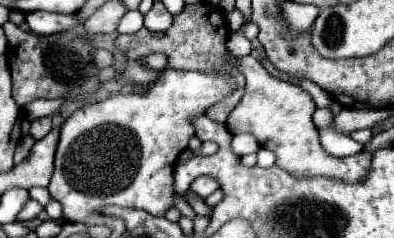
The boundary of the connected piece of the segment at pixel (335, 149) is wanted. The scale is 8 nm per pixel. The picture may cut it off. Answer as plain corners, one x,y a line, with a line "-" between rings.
329,123
325,129
319,129
319,139
321,139
323,149
327,153
331,153
333,157
347,157
347,155
355,155
355,153
363,151
361,143
353,141
345,133
337,133
333,123

